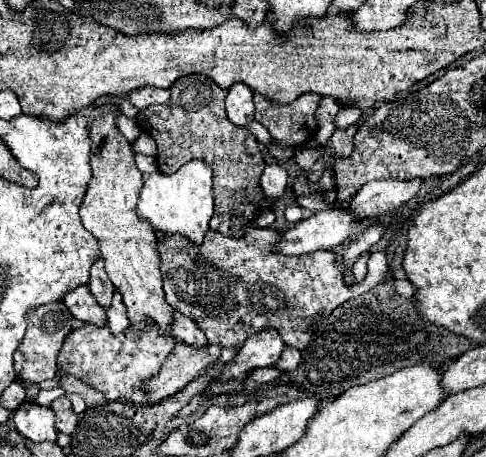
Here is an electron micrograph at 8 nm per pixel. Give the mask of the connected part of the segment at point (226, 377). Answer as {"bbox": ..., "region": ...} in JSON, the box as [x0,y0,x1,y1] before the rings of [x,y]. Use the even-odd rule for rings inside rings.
{"bbox":[210,328,284,394],"region":[[[266,328],[256,336],[250,336],[232,364],[224,370],[222,378],[218,380],[220,386],[210,384],[210,394],[222,394],[222,392],[240,392],[242,384],[250,370],[254,368],[268,368],[274,366],[280,358],[280,352],[284,348],[282,338],[274,328]],[[226,382],[234,382],[234,386],[224,386]]]}

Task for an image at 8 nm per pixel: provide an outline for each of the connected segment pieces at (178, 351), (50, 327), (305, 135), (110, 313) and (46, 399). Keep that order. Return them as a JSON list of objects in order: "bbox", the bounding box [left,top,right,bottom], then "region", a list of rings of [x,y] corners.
[{"bbox":[144,342,222,404],"region":[[[178,342],[160,374],[144,384],[148,390],[148,404],[162,402],[166,396],[176,394],[182,386],[198,378],[202,370],[218,362],[220,350],[222,346],[214,344],[206,346],[206,350],[194,350],[194,346],[186,346],[186,342]]]},{"bbox":[14,300,74,382],"region":[[[62,300],[50,302],[46,306],[38,306],[34,310],[26,312],[26,336],[22,340],[22,346],[18,346],[18,352],[14,354],[14,368],[20,380],[28,382],[44,382],[56,376],[56,356],[58,350],[66,338],[66,334],[74,328],[74,316],[64,306]]]},{"bbox":[254,92,322,162],"region":[[[254,92],[256,120],[258,120],[260,124],[264,124],[264,126],[270,130],[270,136],[272,136],[272,144],[268,144],[270,156],[274,156],[274,158],[280,160],[280,162],[286,162],[286,160],[292,158],[292,154],[296,152],[298,146],[310,142],[310,140],[316,136],[318,124],[316,124],[314,114],[316,114],[316,110],[318,110],[318,106],[320,106],[320,100],[322,100],[320,94],[306,92],[306,94],[302,94],[300,98],[296,98],[296,100],[290,102],[290,104],[278,104],[278,102],[272,102],[272,100],[268,100],[266,96]]]},{"bbox":[106,290,130,334],"region":[[[114,290],[114,300],[112,300],[110,308],[106,308],[106,316],[108,316],[108,322],[110,322],[110,330],[114,334],[118,334],[126,326],[130,326],[126,306],[122,306],[122,294],[118,294],[118,290]]]},{"bbox":[32,388,66,406],"region":[[[54,388],[54,390],[42,390],[36,398],[32,398],[34,402],[38,402],[38,404],[46,404],[46,406],[50,406],[56,398],[60,398],[60,396],[64,396],[66,392],[62,390],[62,388]]]}]

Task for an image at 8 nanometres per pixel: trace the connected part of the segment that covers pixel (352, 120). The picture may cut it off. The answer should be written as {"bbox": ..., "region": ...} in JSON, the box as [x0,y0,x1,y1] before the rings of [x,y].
{"bbox":[334,108,362,128],"region":[[[342,108],[342,110],[336,114],[334,124],[336,124],[338,128],[352,126],[352,124],[356,124],[356,122],[358,122],[360,114],[362,114],[362,112],[360,112],[360,110],[356,110],[356,108]]]}

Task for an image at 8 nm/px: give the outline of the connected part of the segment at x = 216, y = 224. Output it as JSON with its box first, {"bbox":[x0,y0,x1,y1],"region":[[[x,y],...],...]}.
{"bbox":[136,74,272,238],"region":[[[202,74],[182,76],[172,84],[170,102],[142,110],[136,116],[136,122],[158,144],[156,164],[160,172],[172,174],[192,158],[212,164],[216,208],[210,228],[240,238],[244,234],[242,228],[250,226],[256,214],[272,208],[272,202],[262,196],[258,186],[260,174],[266,166],[258,140],[246,128],[232,126],[232,122],[224,116],[224,98],[226,90],[222,90],[212,78]]]}

